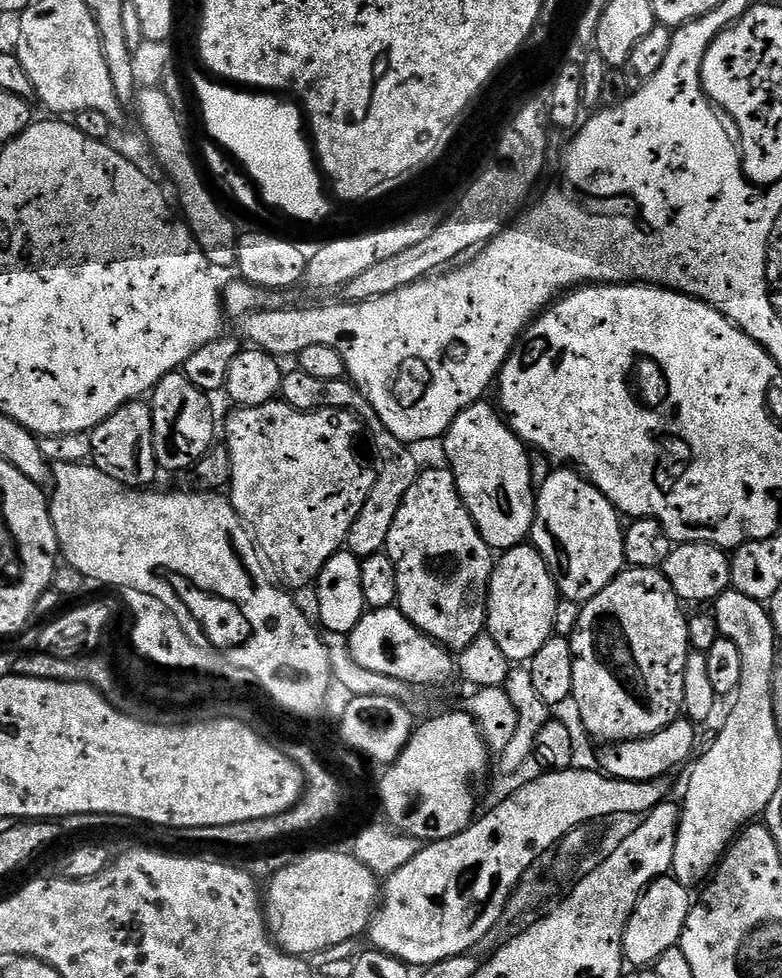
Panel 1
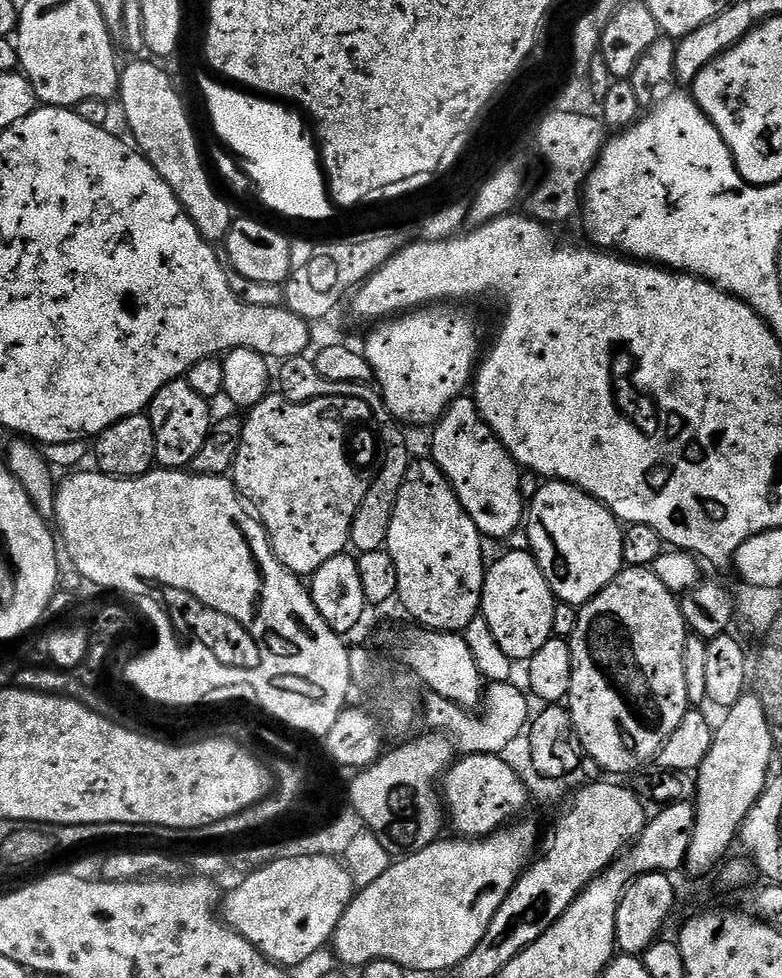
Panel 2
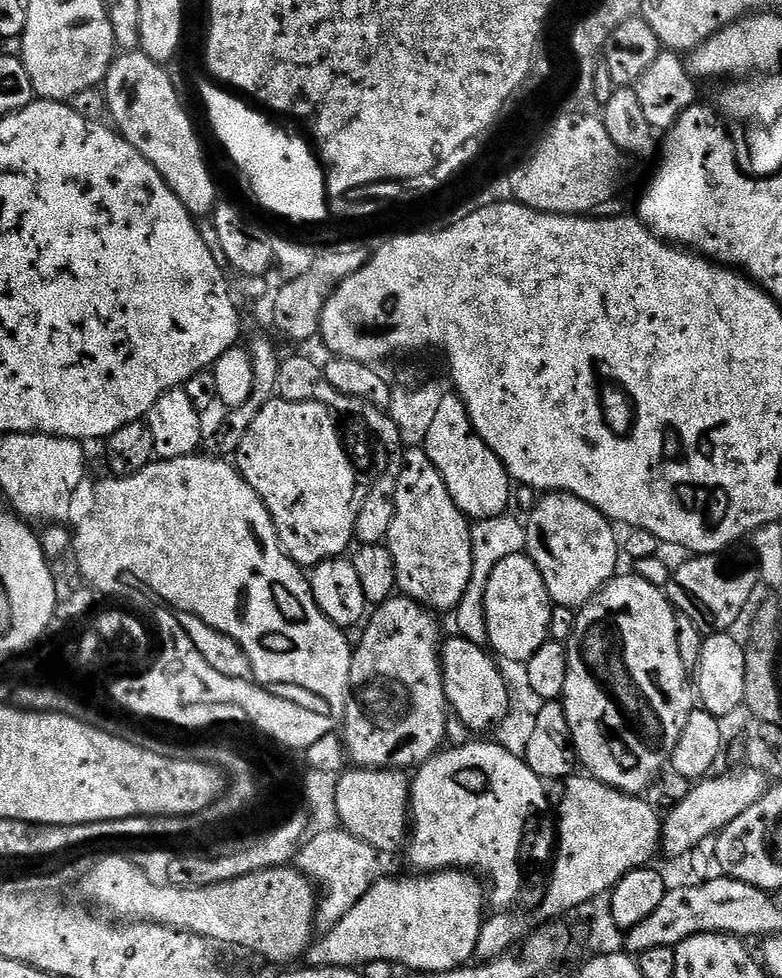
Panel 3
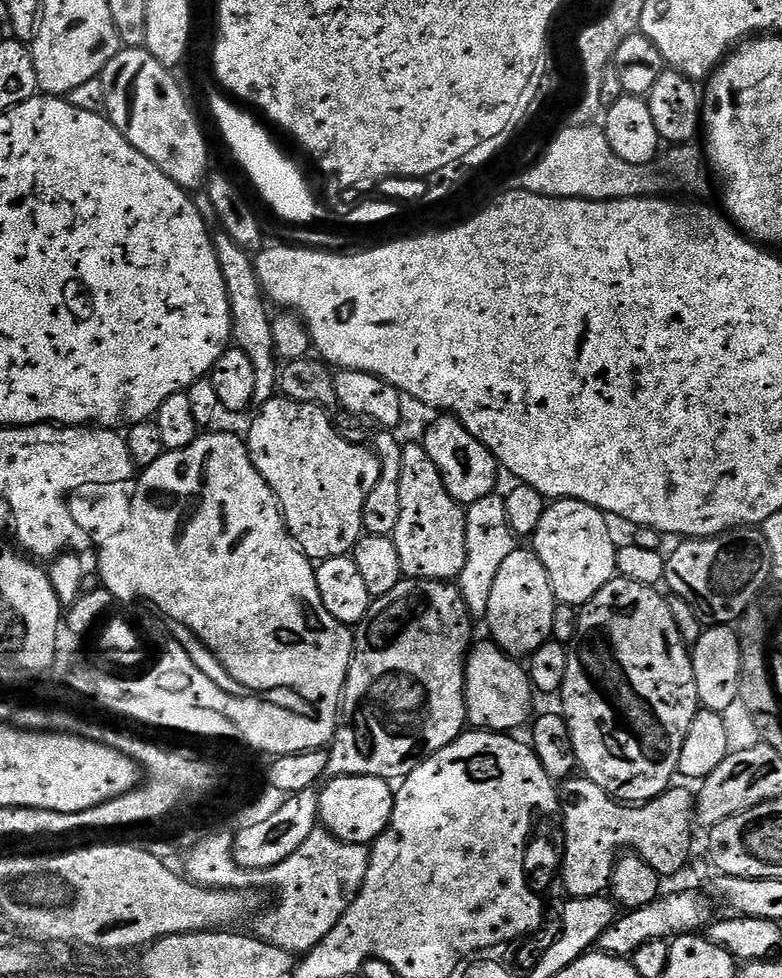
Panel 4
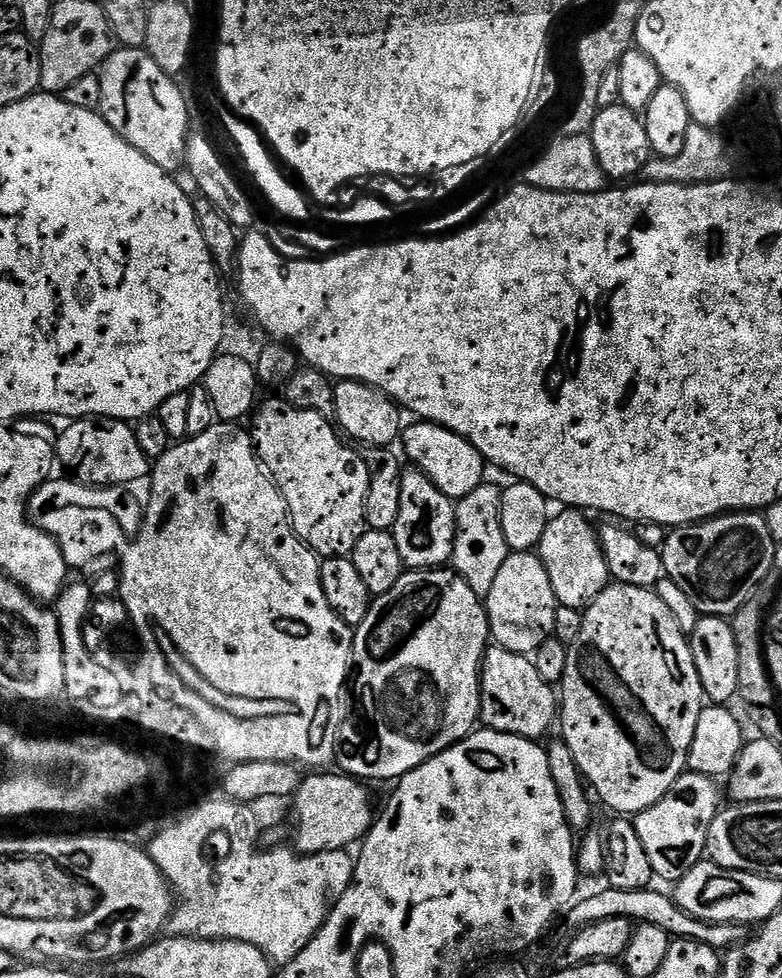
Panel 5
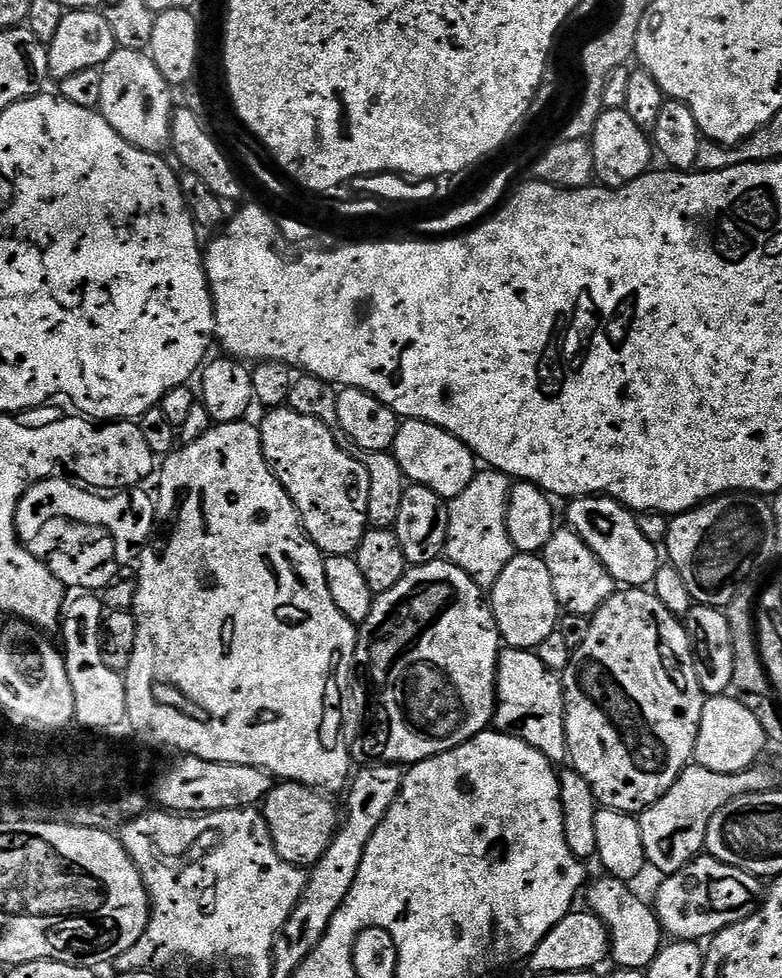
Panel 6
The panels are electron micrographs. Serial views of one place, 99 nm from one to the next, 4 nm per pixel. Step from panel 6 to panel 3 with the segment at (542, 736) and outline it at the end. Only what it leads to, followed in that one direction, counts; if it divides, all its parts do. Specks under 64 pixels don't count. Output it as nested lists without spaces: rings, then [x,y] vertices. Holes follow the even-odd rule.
[[[452,634],[449,640],[447,637],[443,641],[440,650],[440,673],[444,675],[449,709],[455,719],[468,728],[469,733],[495,729],[507,718],[510,713],[510,691],[501,665],[493,659],[487,647],[470,642],[465,636]]]

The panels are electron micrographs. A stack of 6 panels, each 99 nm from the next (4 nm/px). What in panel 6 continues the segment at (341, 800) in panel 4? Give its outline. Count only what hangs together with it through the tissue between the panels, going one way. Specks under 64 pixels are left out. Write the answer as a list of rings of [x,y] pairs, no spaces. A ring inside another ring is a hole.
[[[280,782],[273,786],[262,802],[264,821],[270,830],[274,850],[282,862],[290,862],[295,868],[311,869],[326,854],[338,827],[338,812],[327,795],[307,788],[305,784]]]

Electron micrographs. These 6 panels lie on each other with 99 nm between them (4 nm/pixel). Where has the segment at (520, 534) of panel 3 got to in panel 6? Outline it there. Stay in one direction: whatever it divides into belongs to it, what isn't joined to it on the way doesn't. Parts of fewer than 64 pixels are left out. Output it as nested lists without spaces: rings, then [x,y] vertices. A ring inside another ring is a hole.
[[[480,470],[470,482],[470,486],[466,486],[466,490],[462,490],[462,494],[458,494],[448,504],[448,533],[444,556],[454,566],[458,566],[458,570],[470,574],[477,586],[485,590],[491,590],[494,582],[498,582],[498,574],[506,570],[514,555],[510,534],[507,533],[507,500],[512,485],[513,481],[502,472]]]

